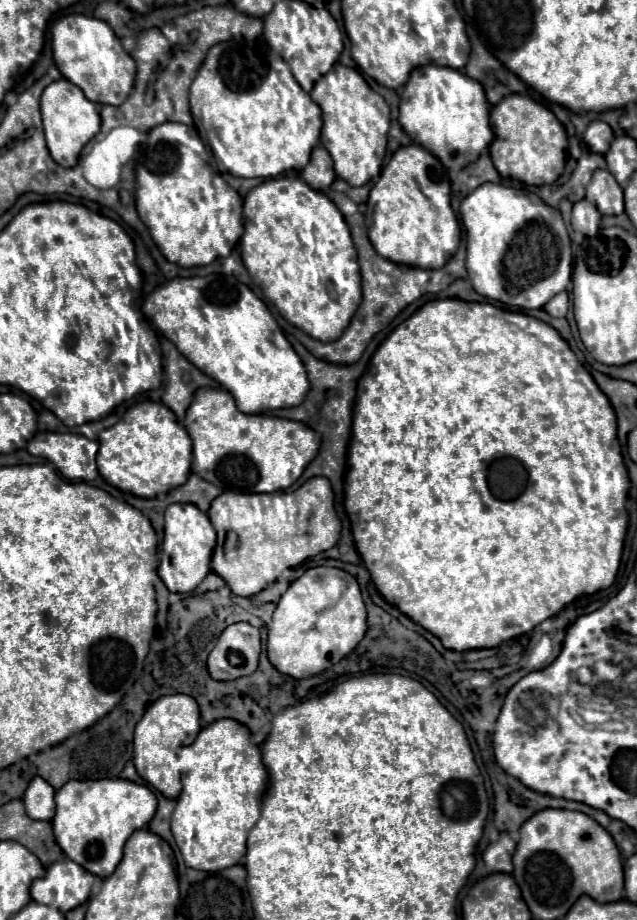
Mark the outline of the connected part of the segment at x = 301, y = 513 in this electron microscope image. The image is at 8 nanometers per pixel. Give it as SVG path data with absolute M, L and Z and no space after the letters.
M322 476L310 478L294 494L224 492L212 502L208 516L217 533L212 570L226 580L236 596L254 596L286 568L294 568L306 558L332 548L342 530L330 482Z

